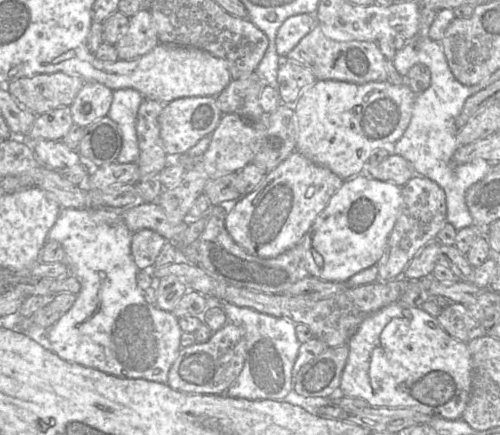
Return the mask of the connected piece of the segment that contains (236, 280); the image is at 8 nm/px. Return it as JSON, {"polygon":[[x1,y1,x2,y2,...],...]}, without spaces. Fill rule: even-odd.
{"polygon":[[221,203,209,209,205,229,197,239,198,266,212,277,230,285,273,294,283,293,293,283,309,275,305,268,301,242,274,258,260,258,239,246,225,228,225,217,230,204]]}

